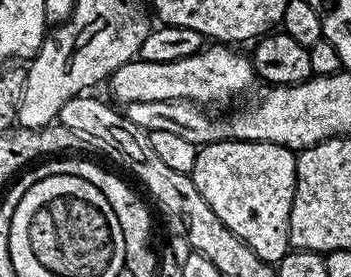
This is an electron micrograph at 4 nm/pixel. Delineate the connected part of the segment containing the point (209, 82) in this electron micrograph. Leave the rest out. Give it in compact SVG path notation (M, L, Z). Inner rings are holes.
M208 45L205 46L198 53L194 53L190 57L186 57L185 59L179 59L178 61L166 61L165 63L151 63L150 61L146 61L145 59L137 57L133 59L132 62L127 63L126 65L122 65L116 70L116 72L114 72L114 74L112 74L110 86L112 86L113 97L111 96L111 98L113 100L121 99L121 104L124 105L133 103L134 101L170 101L171 99L191 99L192 102L201 105L212 105L208 103L228 103L231 101L231 99L238 98L239 95L242 94L243 91L246 90L252 82L257 82L258 79L258 76L256 74L256 68L253 66L251 58L249 58L247 54L243 55L243 53L240 51L243 50L237 49L235 46L232 45Z

